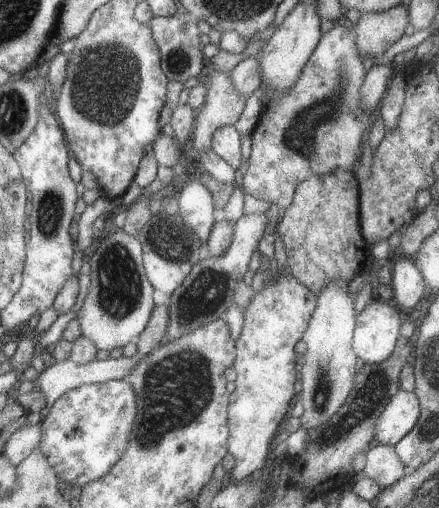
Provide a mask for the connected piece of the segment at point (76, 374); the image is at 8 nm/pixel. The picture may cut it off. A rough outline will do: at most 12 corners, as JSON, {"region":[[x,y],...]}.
{"region":[[139,356],[76,364],[63,360],[32,381],[46,406],[82,384],[123,379]]}

